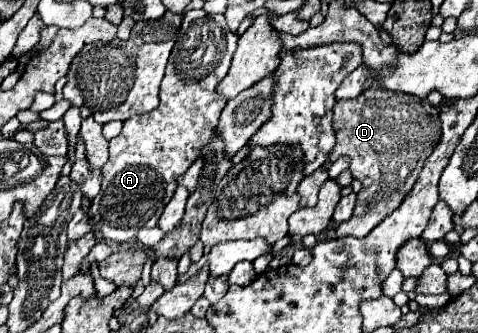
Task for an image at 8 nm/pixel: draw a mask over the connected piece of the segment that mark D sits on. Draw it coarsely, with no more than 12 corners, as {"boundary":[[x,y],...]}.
{"boundary":[[374,84],[336,100],[336,146],[362,182],[338,236],[404,202],[440,110]]}

